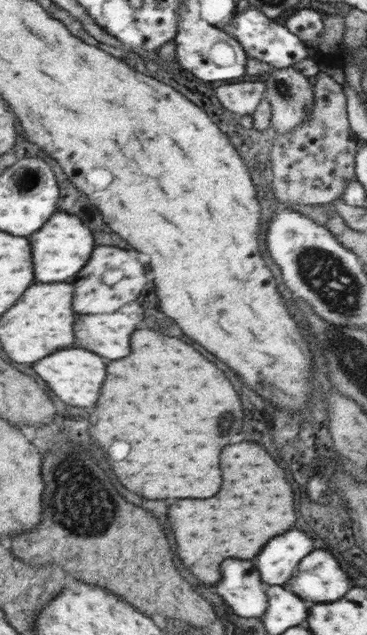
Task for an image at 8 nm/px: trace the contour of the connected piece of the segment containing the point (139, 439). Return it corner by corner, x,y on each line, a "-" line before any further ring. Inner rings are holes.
141,329
133,335
133,355
129,359
109,363
109,379
105,379
105,391
101,391
101,403
97,403
93,415
91,435
101,447
113,447
115,441
131,445
131,453
111,465
127,489
149,499
213,497
223,485
221,449
231,443
231,435
239,433
245,417
237,391
215,363
189,343
177,337
163,337
163,333
151,329

